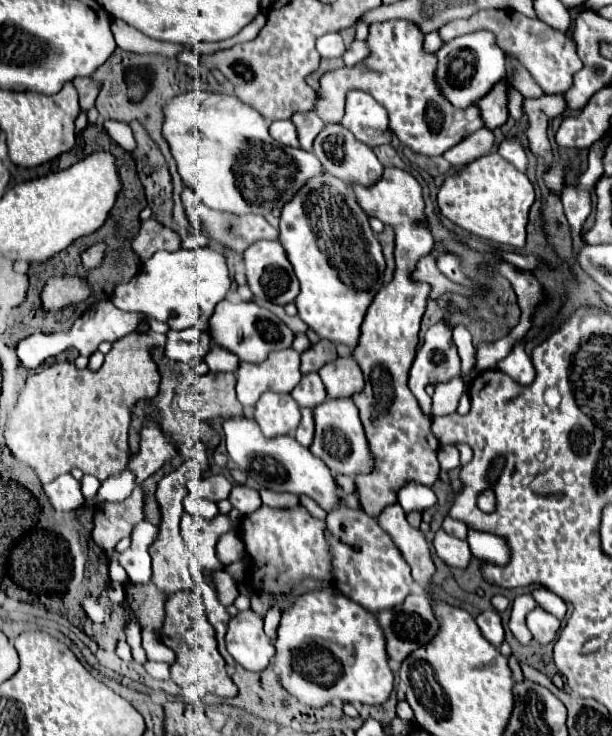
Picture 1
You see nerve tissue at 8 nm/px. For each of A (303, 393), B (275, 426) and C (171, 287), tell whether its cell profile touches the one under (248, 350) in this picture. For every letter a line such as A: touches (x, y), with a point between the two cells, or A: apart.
A: apart
B: apart
C: touches (209, 319)

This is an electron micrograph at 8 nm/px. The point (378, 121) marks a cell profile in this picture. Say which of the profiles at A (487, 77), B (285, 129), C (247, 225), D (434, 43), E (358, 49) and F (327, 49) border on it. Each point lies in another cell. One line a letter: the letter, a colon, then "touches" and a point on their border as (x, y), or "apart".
A: apart
B: apart
C: apart
D: apart
E: apart
F: apart

